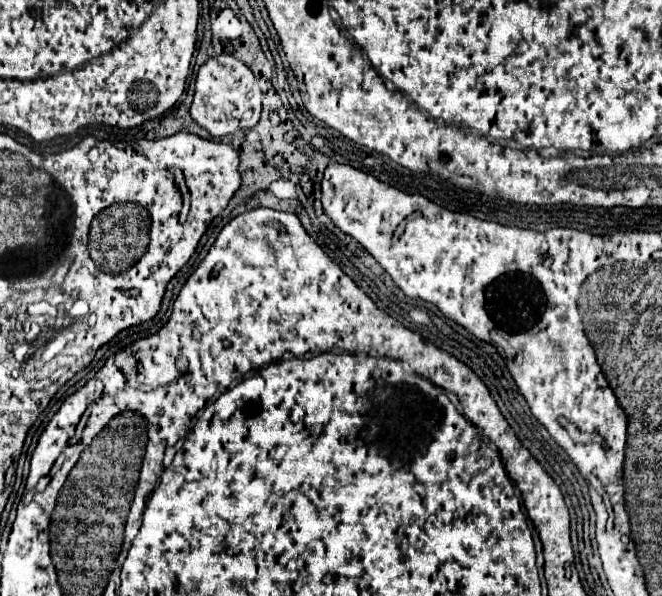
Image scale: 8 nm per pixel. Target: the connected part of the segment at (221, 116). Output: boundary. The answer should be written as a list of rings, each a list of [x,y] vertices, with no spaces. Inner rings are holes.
[[[223,54],[209,58],[197,74],[195,80],[195,96],[191,104],[191,118],[209,130],[211,136],[227,136],[235,132],[243,132],[253,128],[259,122],[261,112],[261,90],[257,88],[257,80],[253,72],[237,58]]]

